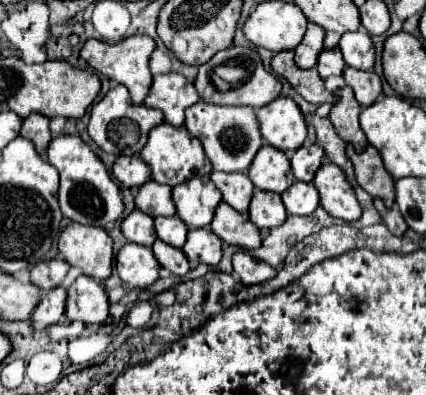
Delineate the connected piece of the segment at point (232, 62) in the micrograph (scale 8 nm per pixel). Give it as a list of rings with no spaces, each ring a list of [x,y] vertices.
[[[236,45],[218,51],[214,55],[214,59],[210,59],[206,65],[202,65],[194,85],[204,101],[216,103],[216,105],[264,107],[266,103],[274,101],[282,91],[282,83],[278,81],[276,75],[272,75],[264,69],[262,59],[256,53],[256,49],[236,47]]]

